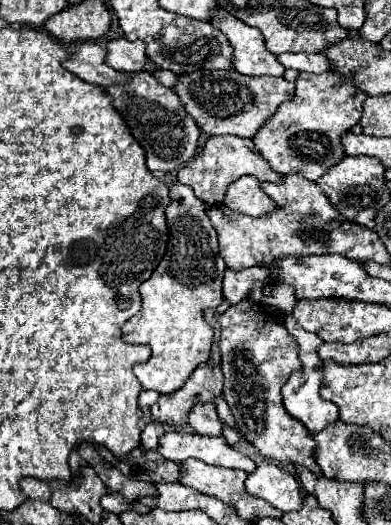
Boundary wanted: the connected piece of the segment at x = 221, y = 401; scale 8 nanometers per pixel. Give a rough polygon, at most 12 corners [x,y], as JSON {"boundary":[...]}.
{"boundary":[[223,396],[215,398],[217,414],[225,424],[235,428],[229,406]]}

